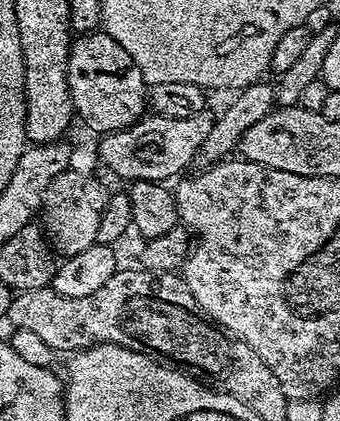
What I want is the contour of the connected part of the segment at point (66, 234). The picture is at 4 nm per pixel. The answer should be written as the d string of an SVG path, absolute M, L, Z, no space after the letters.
M88 136L81 146L71 151L70 166L57 176L46 187L40 208L41 224L48 243L52 249L62 257L79 254L96 243L97 228L100 225L100 216L107 205L109 188L94 175L95 168L91 164L82 164L83 160L89 159L98 149L98 139Z

